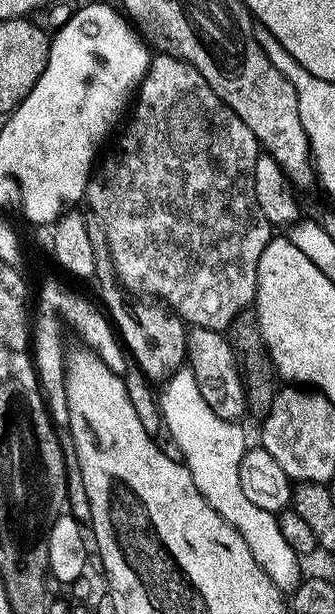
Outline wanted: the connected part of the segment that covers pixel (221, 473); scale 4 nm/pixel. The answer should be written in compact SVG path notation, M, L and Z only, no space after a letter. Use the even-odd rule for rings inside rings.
M191 370L177 372L163 388L163 423L167 431L172 431L172 436L180 447L179 455L186 461L186 467L194 478L194 486L198 486L208 505L218 510L223 520L234 526L238 534L242 534L246 546L250 546L250 554L254 554L254 562L258 562L258 566L266 570L274 586L278 586L285 594L295 592L302 583L302 557L292 549L290 542L286 542L278 516L258 509L243 494L240 464L250 449L250 442L244 437L243 430L235 423L223 420L219 411L208 405L206 398L202 398L200 381Z

